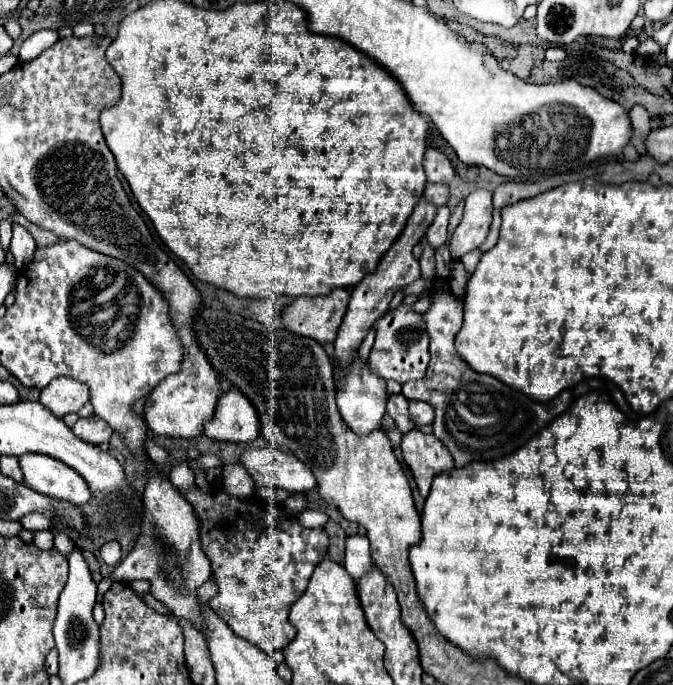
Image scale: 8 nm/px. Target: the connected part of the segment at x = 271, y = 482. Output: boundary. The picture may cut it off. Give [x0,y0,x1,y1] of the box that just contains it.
[241,446,317,492]

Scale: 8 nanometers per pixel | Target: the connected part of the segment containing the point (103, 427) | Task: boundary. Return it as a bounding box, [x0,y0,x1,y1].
[73,416,113,444]

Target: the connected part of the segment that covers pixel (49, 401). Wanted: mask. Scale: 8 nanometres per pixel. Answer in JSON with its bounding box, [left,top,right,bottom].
[39,378,89,418]

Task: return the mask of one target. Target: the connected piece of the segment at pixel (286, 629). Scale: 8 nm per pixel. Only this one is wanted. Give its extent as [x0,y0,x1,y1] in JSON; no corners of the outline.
[185,486,327,654]

